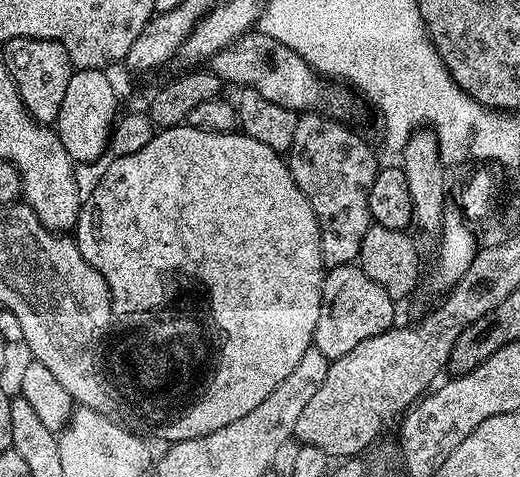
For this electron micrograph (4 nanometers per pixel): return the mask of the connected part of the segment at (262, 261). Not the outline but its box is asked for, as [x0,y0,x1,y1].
[75,126,326,446]

